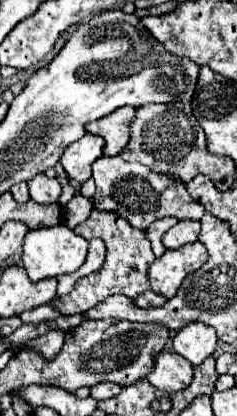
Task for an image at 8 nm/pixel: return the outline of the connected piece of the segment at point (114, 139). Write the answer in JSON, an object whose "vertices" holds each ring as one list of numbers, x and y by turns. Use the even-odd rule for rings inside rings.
{"vertices":[[117,109,115,113,101,117,99,121,87,123,87,133,101,135,105,139,103,155,113,157,125,149,129,141,129,123,133,115,135,115,135,109]]}

